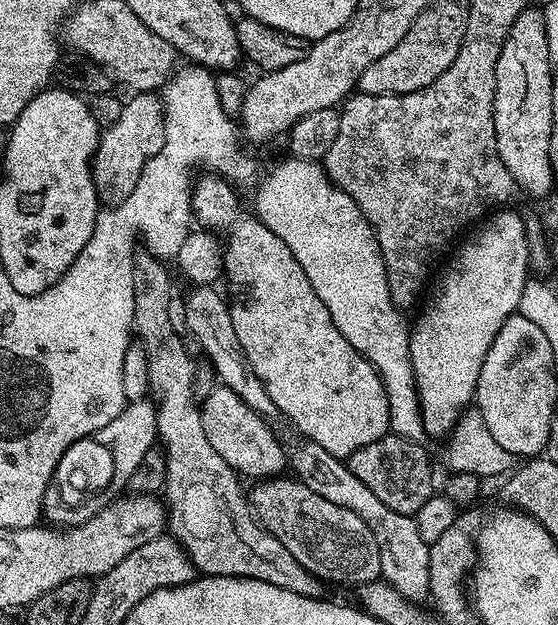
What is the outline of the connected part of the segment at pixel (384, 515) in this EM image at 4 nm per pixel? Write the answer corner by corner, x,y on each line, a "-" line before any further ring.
309,439
298,443
289,450
289,466
295,470
293,472
298,481
305,483
311,492
318,493
323,500
355,512
376,538
382,579
389,582
404,598
413,602
424,601
429,595
430,584
429,543
419,535
416,519
412,515
388,508
375,492
371,492
367,484
351,472
346,461

